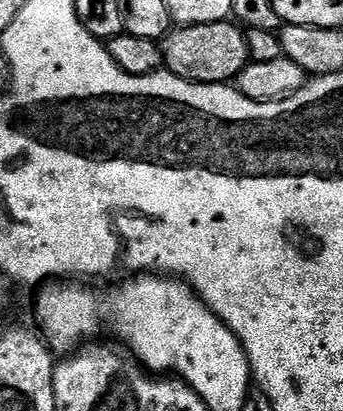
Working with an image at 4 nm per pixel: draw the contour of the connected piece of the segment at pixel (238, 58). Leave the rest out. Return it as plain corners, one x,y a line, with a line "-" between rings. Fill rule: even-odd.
228,20
209,24
186,24
173,27
159,41
163,67
178,78
192,84
228,84
235,81
240,72
250,63
248,37
245,29

